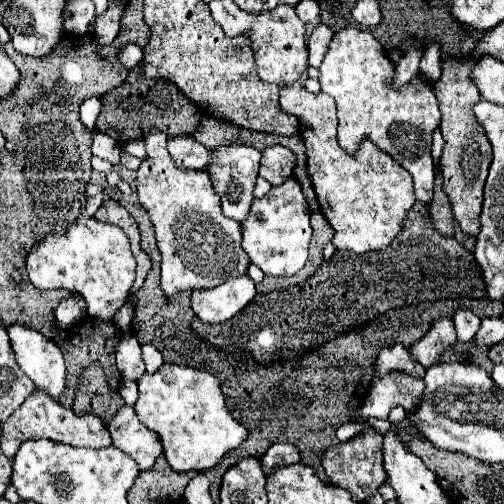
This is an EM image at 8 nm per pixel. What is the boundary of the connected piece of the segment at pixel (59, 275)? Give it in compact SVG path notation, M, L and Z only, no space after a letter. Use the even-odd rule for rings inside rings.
M79 216L65 234L49 234L31 248L27 256L27 274L35 288L69 288L85 298L89 316L111 320L129 298L129 290L135 282L135 258L129 248L129 238L119 226Z

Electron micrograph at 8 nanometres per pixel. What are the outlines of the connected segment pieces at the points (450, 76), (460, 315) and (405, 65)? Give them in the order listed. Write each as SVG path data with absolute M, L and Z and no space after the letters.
M457 58L443 60L443 72L441 78L435 82L435 98L439 102L441 110L441 134L445 140L443 154L441 154L441 172L443 172L443 188L451 200L451 208L455 214L455 220L461 224L461 230L469 236L477 236L481 222L481 204L483 204L483 186L487 178L489 164L493 160L491 144L485 136L483 126L475 120L473 106L481 100L481 92L471 80L471 70L477 64L479 58L469 62L457 62Z
M455 310L453 324L457 328L457 340L459 342L469 342L477 334L481 320L469 310Z
M409 50L395 66L395 74L391 78L391 84L395 84L395 88L409 84L411 78L419 74L419 60L421 60L421 50Z

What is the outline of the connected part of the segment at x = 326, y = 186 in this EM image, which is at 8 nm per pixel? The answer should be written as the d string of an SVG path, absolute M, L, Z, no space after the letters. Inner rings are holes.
M299 84L283 86L279 94L281 110L299 120L299 136L305 142L307 154L307 176L315 188L321 214L335 230L333 246L337 250L353 250L359 254L387 248L399 234L403 216L415 204L409 172L371 140L363 140L355 154L347 154L337 142L335 102L329 94L311 94Z

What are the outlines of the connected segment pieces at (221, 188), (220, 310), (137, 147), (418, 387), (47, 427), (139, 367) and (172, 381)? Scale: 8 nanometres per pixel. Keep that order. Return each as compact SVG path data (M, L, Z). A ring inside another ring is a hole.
M229 144L229 146L219 146L211 152L211 162L209 162L209 178L215 188L215 192L221 198L223 214L227 218L235 218L237 222L243 222L249 216L249 208L253 202L253 186L259 170L259 160L261 152L253 146L245 144Z
M245 274L231 278L215 288L193 290L191 308L207 324L217 324L241 312L257 294L255 282Z
M129 140L123 148L121 148L123 154L131 154L139 160L145 160L147 158L147 152L145 152L145 142L143 140Z
M389 374L381 380L377 380L361 404L361 416L367 418L387 418L389 410L401 404L409 414L419 408L419 402L423 398L425 382L415 380L413 376L405 374Z
M37 388L9 416L9 420L3 422L1 428L3 428L1 450L9 460L15 458L19 446L25 440L39 440L39 438L47 438L47 440L61 442L61 444L67 444L67 446L85 446L85 448L107 448L107 446L111 446L109 432L107 432L107 428L105 428L105 424L99 416L95 416L93 412L77 416L73 408L65 408L61 402L57 402L47 392L37 390Z
M125 332L117 348L117 370L125 380L139 380L145 374L145 362L141 358L141 346L133 332Z
M163 364L155 374L145 374L139 380L135 412L147 428L157 432L163 456L175 472L211 470L249 436L249 430L235 422L225 408L215 376L177 364Z

